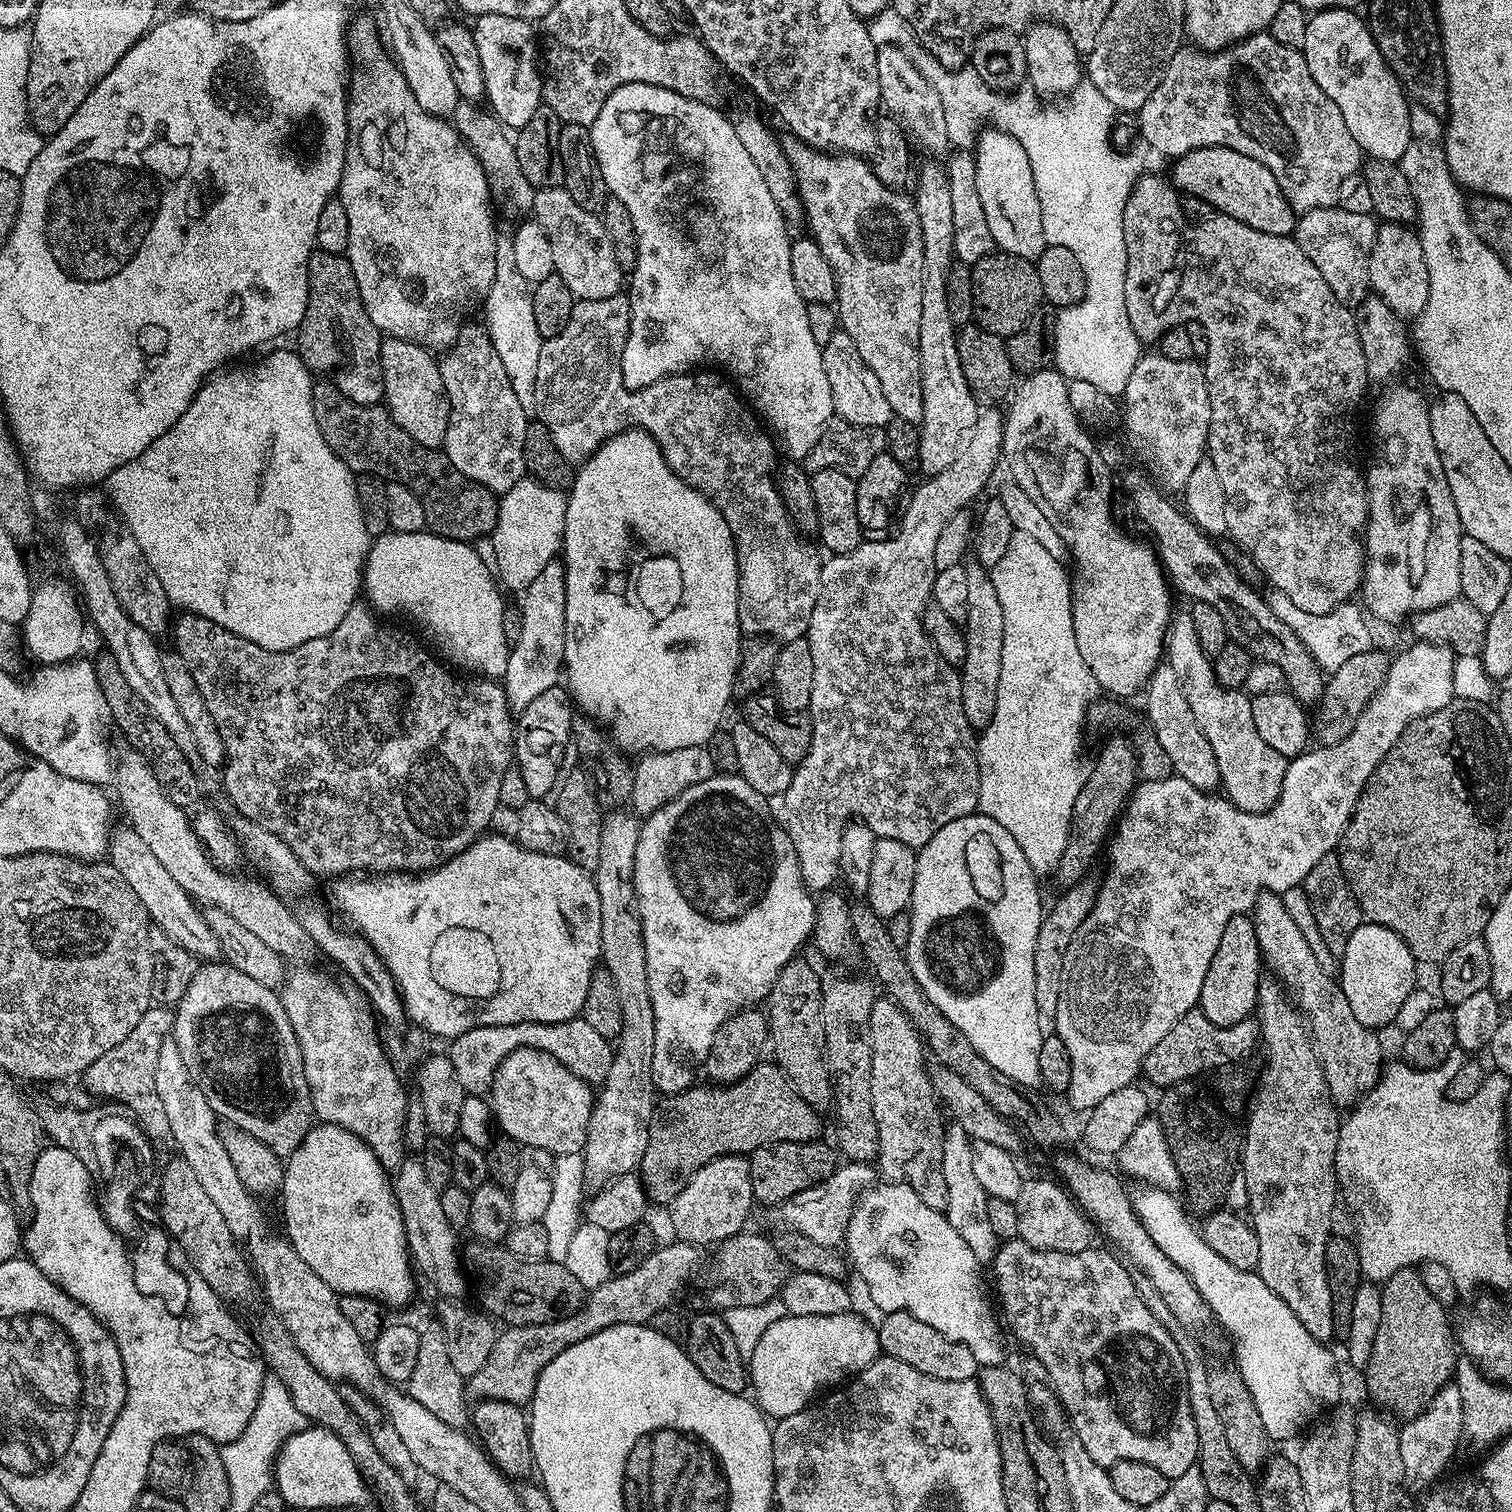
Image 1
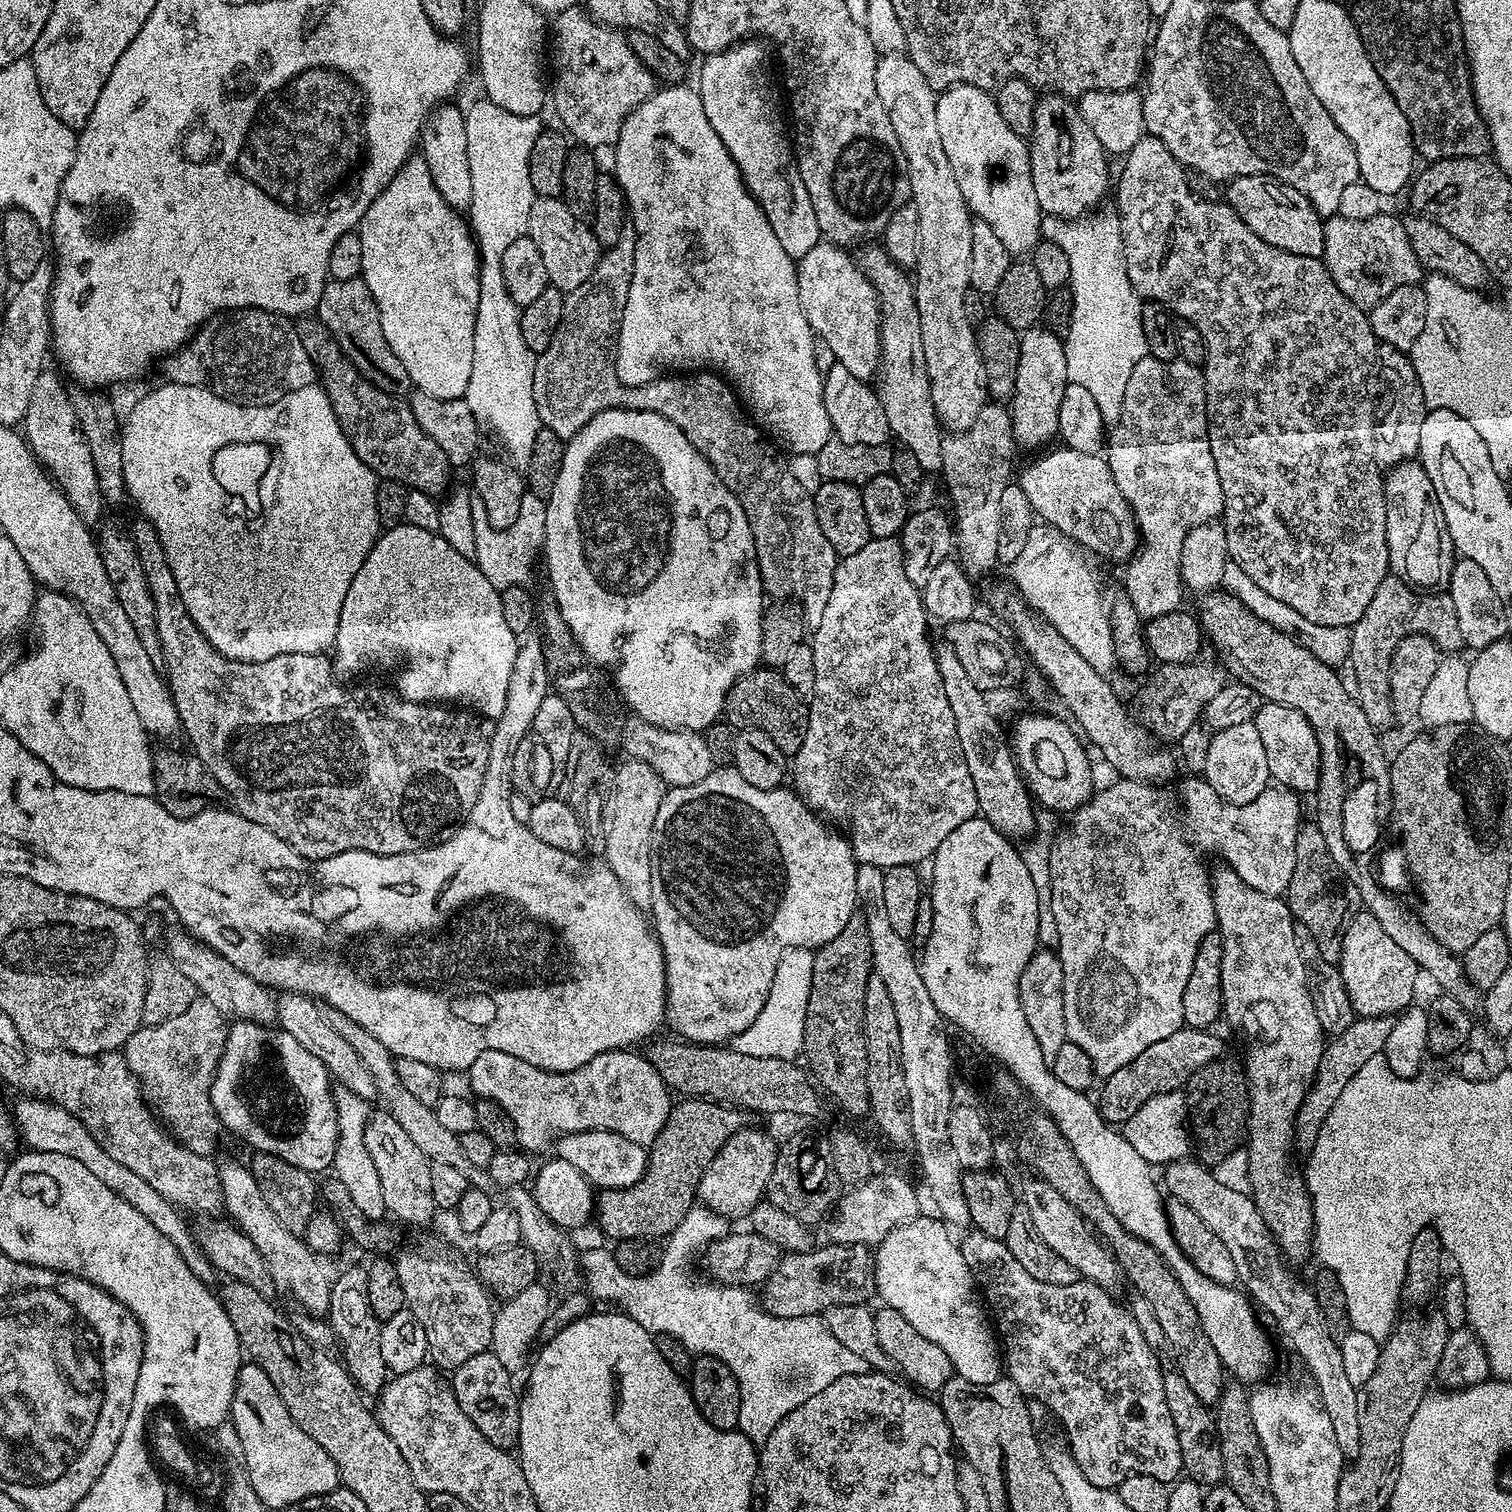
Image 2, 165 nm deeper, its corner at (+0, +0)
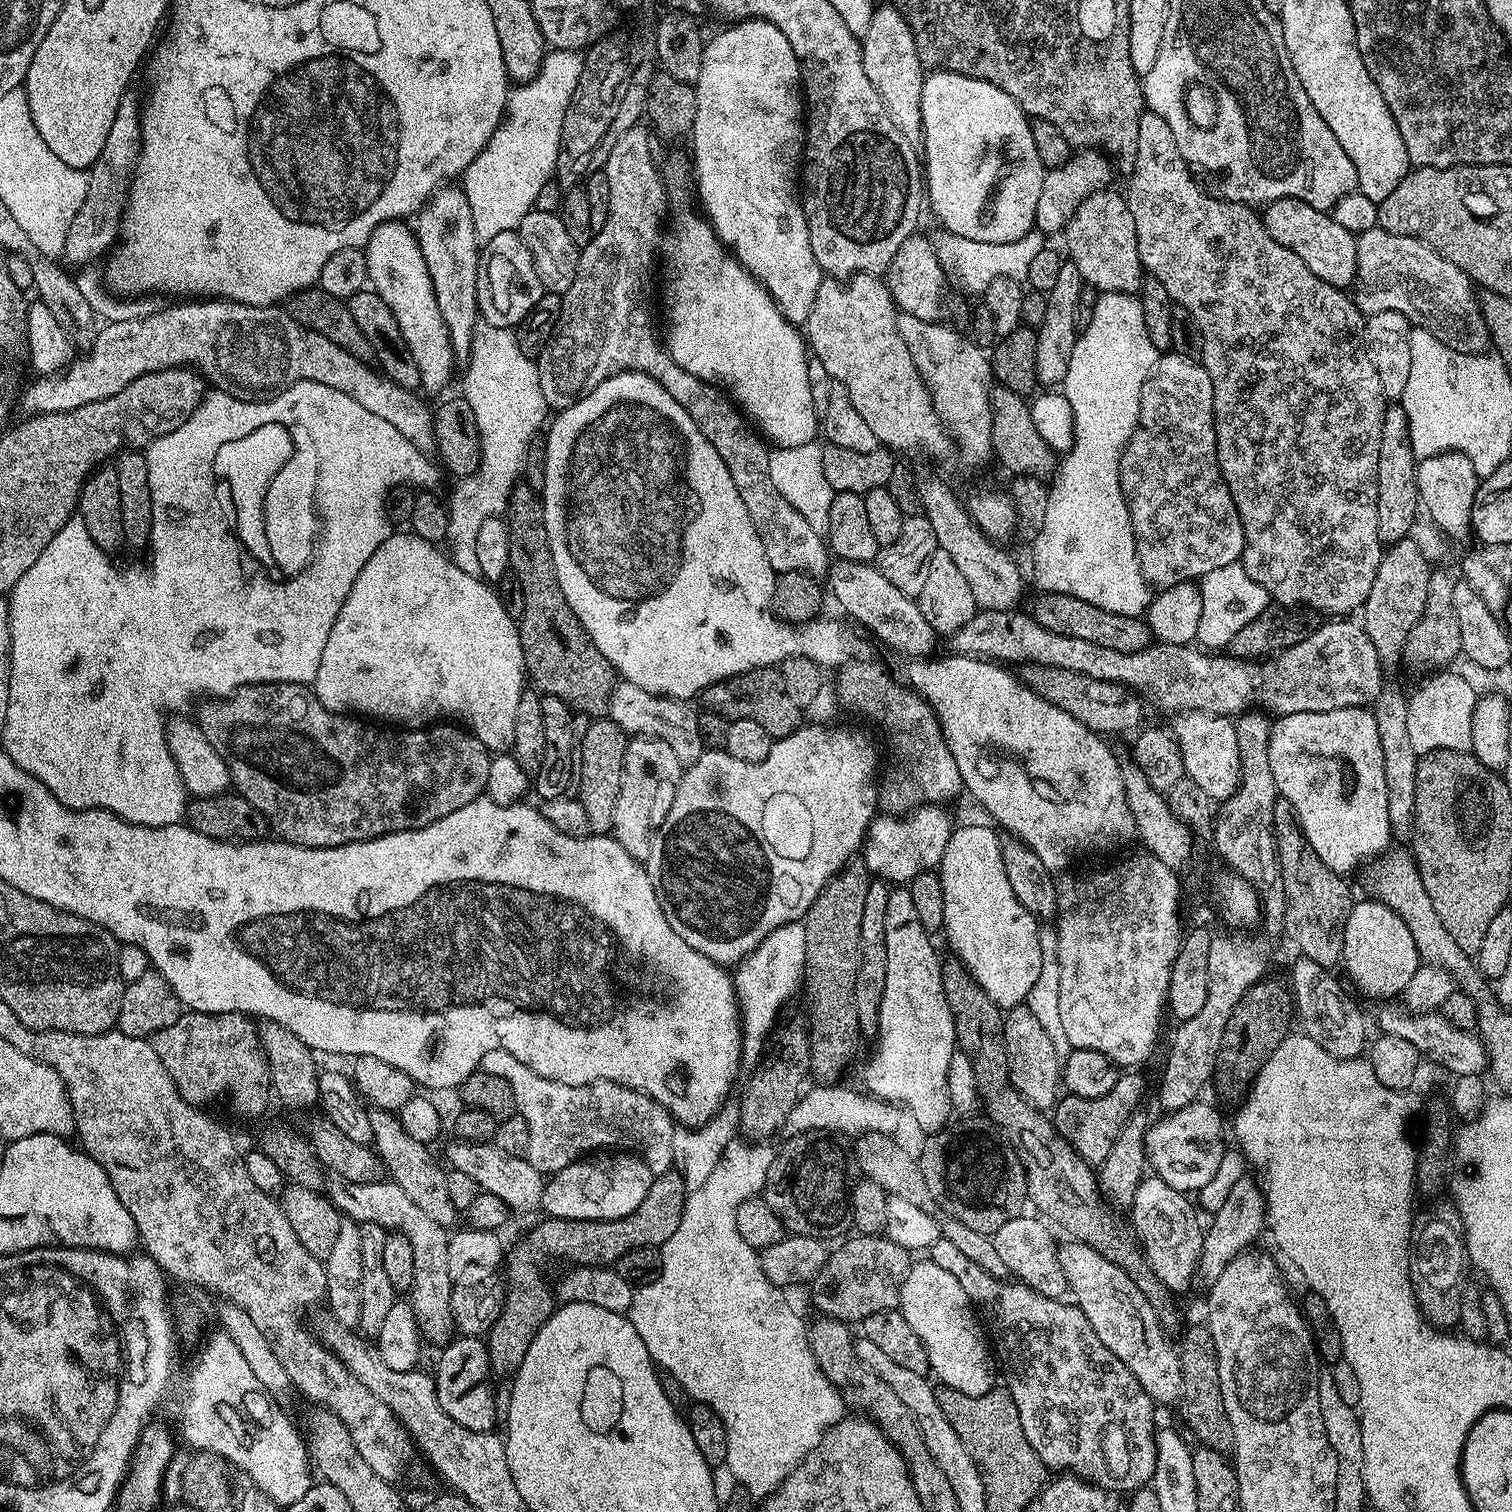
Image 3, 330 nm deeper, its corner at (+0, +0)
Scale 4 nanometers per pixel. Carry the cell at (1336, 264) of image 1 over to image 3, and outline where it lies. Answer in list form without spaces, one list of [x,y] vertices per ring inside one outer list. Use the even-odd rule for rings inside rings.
[[[1378,226],[1356,236],[1356,253],[1354,303],[1365,317],[1394,310],[1456,352],[1489,351],[1490,337],[1477,289],[1454,262],[1444,259],[1423,240],[1390,234]]]

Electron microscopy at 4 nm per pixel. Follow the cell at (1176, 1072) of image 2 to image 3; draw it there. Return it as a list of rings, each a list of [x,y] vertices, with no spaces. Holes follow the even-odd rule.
[[[1128,1070],[1114,1082],[1114,1090],[1110,1094],[1102,1094],[1102,1098],[1078,1098],[1064,1094],[1054,1105],[1054,1123],[1062,1138],[1072,1145],[1079,1156],[1088,1164],[1099,1166],[1106,1154],[1110,1154],[1110,1146],[1124,1129],[1124,1123],[1141,1107],[1140,1099],[1144,1096],[1144,1076],[1140,1070]]]

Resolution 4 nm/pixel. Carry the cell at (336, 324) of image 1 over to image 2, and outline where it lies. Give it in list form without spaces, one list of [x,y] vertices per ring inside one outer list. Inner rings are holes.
[[[363,278],[355,280],[329,279],[322,290],[320,303],[314,309],[315,315],[334,334],[338,346],[342,346],[344,356],[352,363],[370,383],[378,386],[378,390],[393,394],[404,394],[410,385],[406,366],[394,350],[390,350],[390,342],[386,342],[386,334],[382,334],[382,322],[378,318],[378,306],[370,294]]]

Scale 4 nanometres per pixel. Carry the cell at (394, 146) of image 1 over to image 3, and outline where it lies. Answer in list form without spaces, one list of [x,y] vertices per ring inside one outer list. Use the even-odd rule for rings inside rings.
[[[391,220],[379,224],[372,231],[372,237],[364,248],[368,283],[371,291],[377,292],[382,302],[390,306],[394,318],[398,318],[402,336],[406,338],[410,352],[418,362],[420,388],[436,392],[451,378],[452,367],[458,363],[458,357],[442,322],[442,310],[438,310],[438,302],[434,298],[434,286],[426,270],[426,258],[422,258],[415,231],[406,225],[399,220]]]

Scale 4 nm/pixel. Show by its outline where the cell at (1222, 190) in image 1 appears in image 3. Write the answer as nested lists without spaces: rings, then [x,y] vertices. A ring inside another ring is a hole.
[[[1278,198],[1263,209],[1262,219],[1270,238],[1286,246],[1286,250],[1294,250],[1294,254],[1298,254],[1298,258],[1302,258],[1313,274],[1322,278],[1322,282],[1341,290],[1353,287],[1358,262],[1356,236],[1346,230],[1346,226],[1338,226],[1331,214],[1301,200]]]

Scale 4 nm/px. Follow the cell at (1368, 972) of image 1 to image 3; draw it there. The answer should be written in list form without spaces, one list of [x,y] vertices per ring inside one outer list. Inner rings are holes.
[[[1375,898],[1367,899],[1357,899],[1346,918],[1342,968],[1348,971],[1358,991],[1379,1002],[1388,1002],[1403,994],[1422,961],[1410,935],[1410,926],[1390,906]]]

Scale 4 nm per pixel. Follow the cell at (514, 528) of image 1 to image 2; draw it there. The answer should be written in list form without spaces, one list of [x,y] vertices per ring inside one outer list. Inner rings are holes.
[[[527,499],[520,508],[520,515],[508,528],[494,528],[487,518],[475,521],[475,561],[482,574],[495,589],[509,589],[510,586],[527,585],[539,552],[543,549],[545,534],[545,503]]]

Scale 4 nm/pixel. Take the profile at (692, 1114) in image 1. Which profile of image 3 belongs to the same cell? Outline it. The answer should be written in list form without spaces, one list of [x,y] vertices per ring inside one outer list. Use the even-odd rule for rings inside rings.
[[[669,1170],[663,1176],[653,1179],[650,1190],[646,1190],[646,1198],[642,1198],[642,1206],[634,1210],[634,1214],[626,1214],[626,1218],[617,1220],[554,1220],[544,1218],[541,1224],[536,1224],[516,1244],[516,1249],[509,1251],[506,1256],[506,1269],[508,1268],[508,1280],[506,1279],[506,1291],[504,1294],[504,1305],[489,1330],[486,1343],[488,1345],[488,1357],[493,1373],[497,1377],[511,1377],[520,1368],[522,1358],[526,1358],[526,1350],[530,1350],[530,1342],[542,1330],[542,1326],[553,1314],[554,1292],[546,1281],[540,1277],[539,1264],[543,1262],[544,1256],[553,1256],[556,1260],[569,1260],[572,1266],[582,1268],[603,1268],[615,1265],[616,1259],[630,1250],[639,1248],[659,1248],[678,1230],[678,1222],[682,1222],[684,1213],[684,1202],[686,1199],[686,1187],[681,1173]]]

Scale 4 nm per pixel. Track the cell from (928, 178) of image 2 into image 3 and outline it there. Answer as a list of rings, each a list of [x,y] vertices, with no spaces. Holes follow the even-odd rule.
[[[891,3],[873,11],[870,27],[862,37],[862,58],[866,66],[866,78],[874,82],[882,98],[888,120],[898,126],[904,137],[913,142],[923,137],[922,130],[922,86],[926,69],[916,53],[914,33],[902,18],[902,14]]]

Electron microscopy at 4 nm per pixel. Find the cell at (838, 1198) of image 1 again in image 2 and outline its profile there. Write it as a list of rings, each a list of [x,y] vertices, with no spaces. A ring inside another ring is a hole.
[[[873,1174],[869,1180],[859,1183],[845,1192],[848,1193],[841,1200],[839,1197],[834,1211],[827,1221],[827,1224],[829,1223],[827,1239],[834,1244],[875,1246],[886,1234],[890,1234],[890,1230],[894,1230],[899,1224],[915,1220],[922,1212],[915,1190],[900,1176]]]

